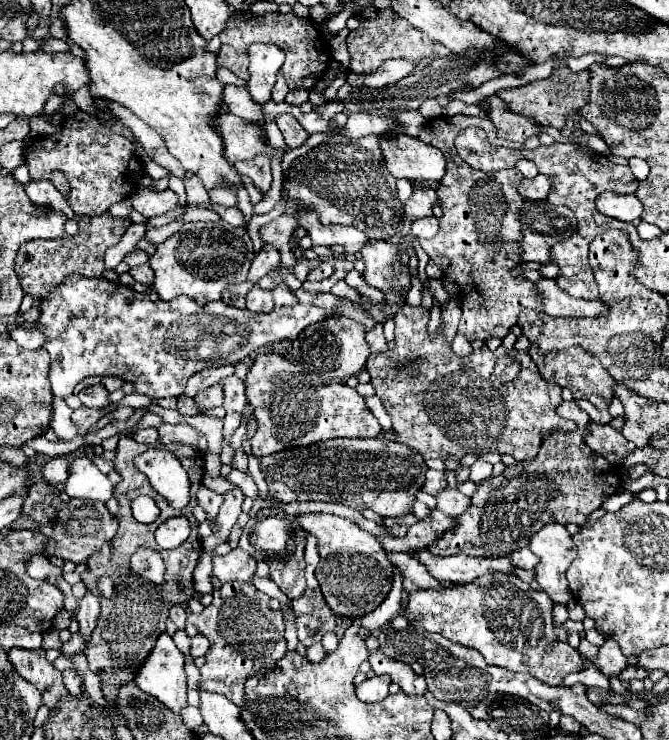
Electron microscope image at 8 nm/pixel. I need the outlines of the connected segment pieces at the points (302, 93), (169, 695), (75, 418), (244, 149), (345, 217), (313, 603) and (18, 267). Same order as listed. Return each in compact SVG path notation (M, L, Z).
M290 90L285 97L285 101L293 105L302 105L303 103L307 102L307 97L309 97L309 90Z
M167 633L159 635L155 647L147 655L147 659L141 663L141 667L137 669L133 681L145 693L149 693L149 695L157 697L159 701L163 701L163 705L167 705L177 715L187 705L187 675L185 675L185 669L183 669L183 653L175 647L173 639Z
M81 407L81 409L77 409L77 411L73 411L73 415L71 415L71 421L77 425L77 435L87 435L87 431L99 421L103 417L103 413L101 413L101 409L87 409L87 407Z
M219 113L213 117L211 125L215 125L215 131L223 139L223 155L227 161L239 161L239 159L251 159L259 153L269 153L269 157L283 157L283 151L273 149L259 133L263 129L257 129L257 125L245 123L233 113Z
M331 135L315 149L297 157L283 177L285 211L297 217L303 209L315 211L321 225L351 225L365 231L371 239L391 239L399 227L401 201L395 191L395 179L383 165L379 139L375 135L347 139Z
M307 535L307 547L305 547L305 561L307 561L307 589L303 597L295 599L293 611L297 615L297 633L299 641L309 647L313 643L319 643L327 631L335 631L335 613L327 607L323 601L323 593L315 579L315 567L317 567L317 545L315 537Z
M103 213L99 217L77 217L77 225L79 231L75 235L63 235L59 239L35 239L19 249L15 259L15 273L25 293L33 295L35 299L47 297L47 293L51 293L55 285L61 285L63 277L69 277L71 273L83 273L85 277L101 277L101 271L105 269L105 249L121 241L129 227L129 221Z

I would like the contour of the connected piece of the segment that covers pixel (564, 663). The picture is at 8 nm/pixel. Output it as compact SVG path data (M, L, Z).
M497 571L497 573L487 573L483 577L477 577L471 583L447 583L439 591L417 589L409 593L407 607L401 611L401 615L407 617L409 625L417 629L439 633L453 643L459 643L469 649L477 649L489 665L499 665L517 673L529 673L547 685L561 685L563 677L569 673L575 673L585 660L583 654L577 653L577 649L557 639L555 629L553 629L552 609L553 601L551 597L547 597L547 593L531 589L529 583L523 583L515 575Z

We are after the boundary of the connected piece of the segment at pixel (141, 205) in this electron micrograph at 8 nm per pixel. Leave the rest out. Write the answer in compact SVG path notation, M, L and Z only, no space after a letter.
M137 187L129 199L133 209L139 211L143 217L157 217L177 207L177 193L171 189L151 191L145 187Z

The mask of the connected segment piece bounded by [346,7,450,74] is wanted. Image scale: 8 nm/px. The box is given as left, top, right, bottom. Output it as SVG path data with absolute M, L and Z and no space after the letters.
M367 7L359 11L361 27L357 31L351 31L346 38L348 51L351 55L349 71L356 74L365 74L377 70L380 63L387 59L404 58L414 63L425 63L429 59L437 59L450 55L450 51L442 44L429 39L429 37L415 29L407 20L397 13L391 13L391 9L375 9Z

